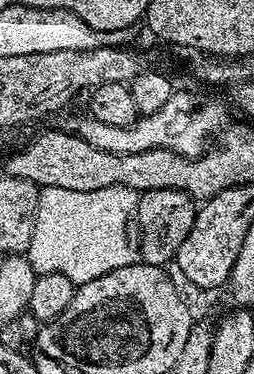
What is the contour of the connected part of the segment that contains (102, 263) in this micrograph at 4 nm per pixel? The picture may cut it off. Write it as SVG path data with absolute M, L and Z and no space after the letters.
M44 187L38 193L38 212L32 233L28 258L38 275L60 273L76 285L96 281L112 269L120 269L132 262L130 255L130 235L132 239L132 216L138 210L139 192L127 187L109 187L77 191L76 189L56 189Z

